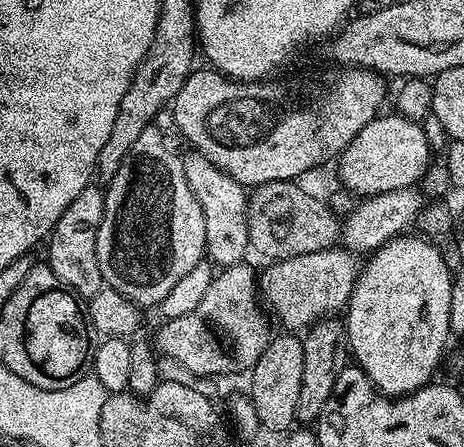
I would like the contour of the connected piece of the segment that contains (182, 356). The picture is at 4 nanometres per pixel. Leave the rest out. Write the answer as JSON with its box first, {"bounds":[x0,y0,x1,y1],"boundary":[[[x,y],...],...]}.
{"bounds":[153,261,273,380],"boundary":[[[241,261],[235,266],[222,267],[189,316],[169,318],[162,323],[164,326],[153,339],[162,357],[177,360],[181,368],[189,368],[200,380],[207,380],[214,374],[246,375],[253,369],[257,360],[261,360],[261,352],[271,343],[273,329],[261,305],[257,270],[247,265],[246,261]]]}

